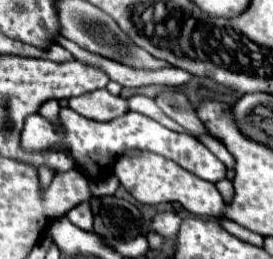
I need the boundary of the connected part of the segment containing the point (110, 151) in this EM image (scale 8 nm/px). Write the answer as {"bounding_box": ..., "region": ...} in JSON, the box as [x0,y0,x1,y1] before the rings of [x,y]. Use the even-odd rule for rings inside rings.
{"bounding_box":[21,107,225,183],"region":[[[63,107],[59,111],[59,123],[53,123],[45,119],[39,113],[33,113],[25,119],[23,131],[21,131],[21,147],[29,153],[41,153],[53,147],[65,147],[69,155],[73,157],[75,165],[91,179],[91,181],[105,181],[113,169],[117,159],[127,151],[151,151],[157,155],[163,155],[175,163],[179,163],[183,169],[191,171],[193,175],[217,183],[225,179],[225,165],[193,135],[189,133],[177,133],[161,123],[153,121],[147,115],[141,115],[137,111],[127,111],[127,115],[121,115],[111,121],[93,121],[71,107]]]}

